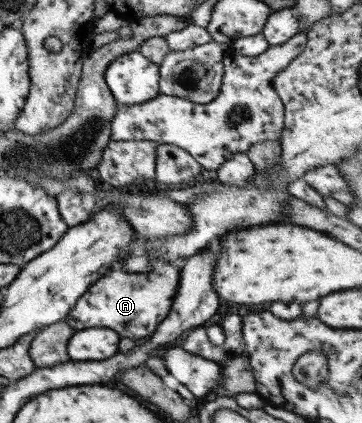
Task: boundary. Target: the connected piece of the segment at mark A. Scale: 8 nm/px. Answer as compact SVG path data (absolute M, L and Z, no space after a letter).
M156 260L147 262L152 268L149 272L109 270L77 298L75 305L63 317L65 323L75 332L87 328L107 328L112 329L120 338L135 340L150 336L157 324L169 313L178 285L178 269L182 263Z

